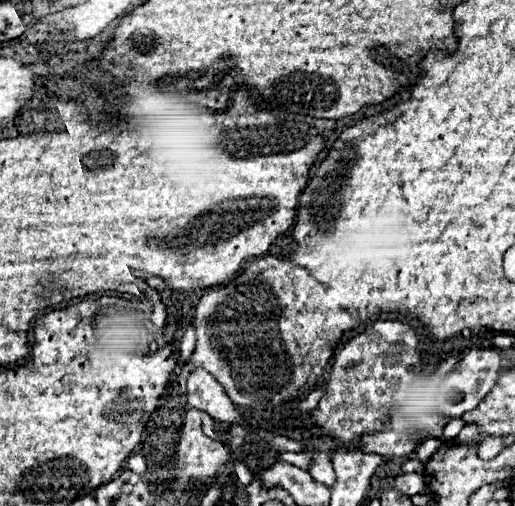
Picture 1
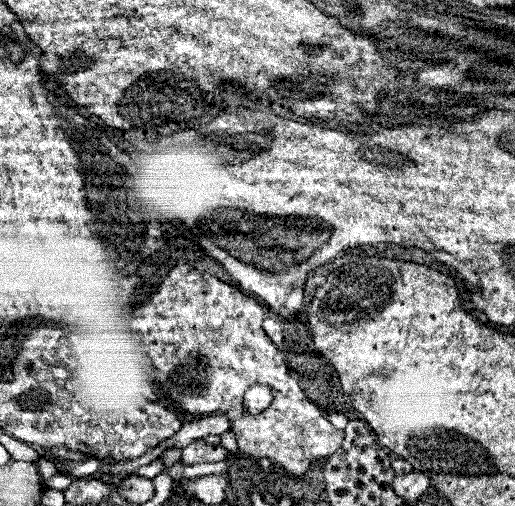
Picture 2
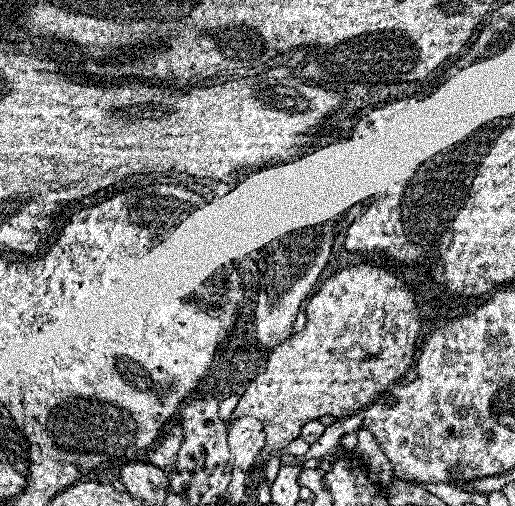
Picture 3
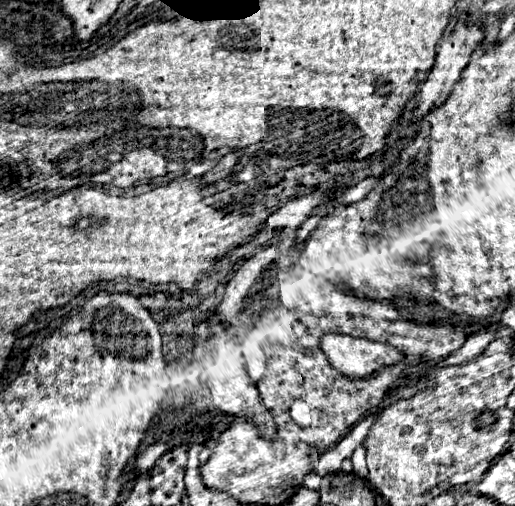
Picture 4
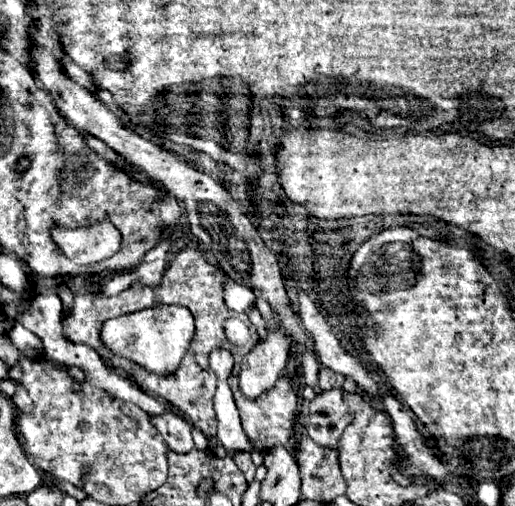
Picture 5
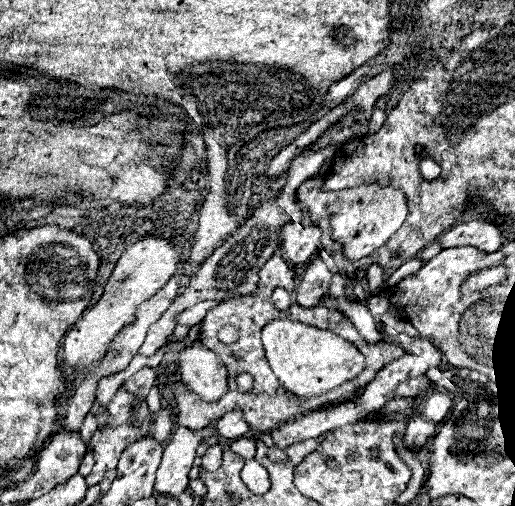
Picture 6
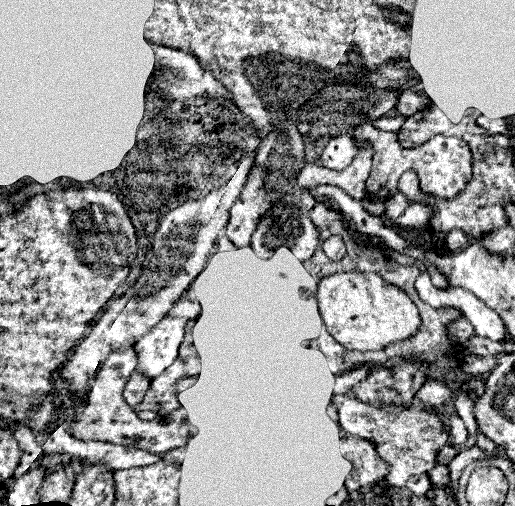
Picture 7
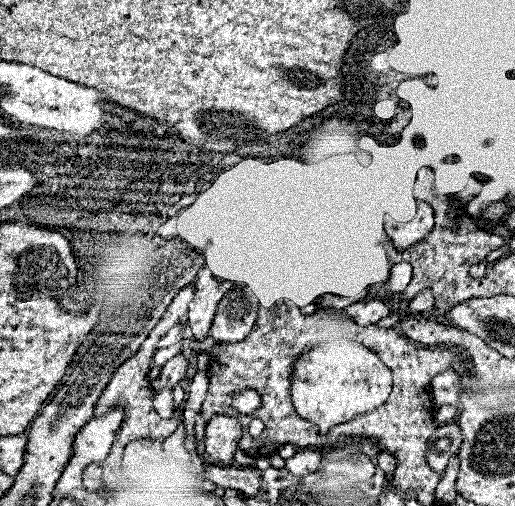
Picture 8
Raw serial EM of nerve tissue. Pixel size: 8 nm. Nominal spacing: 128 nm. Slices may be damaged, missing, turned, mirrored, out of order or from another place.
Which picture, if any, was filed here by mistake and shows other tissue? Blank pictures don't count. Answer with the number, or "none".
none

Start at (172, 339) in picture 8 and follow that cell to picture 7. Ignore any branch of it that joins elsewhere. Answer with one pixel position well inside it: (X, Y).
(158, 349)

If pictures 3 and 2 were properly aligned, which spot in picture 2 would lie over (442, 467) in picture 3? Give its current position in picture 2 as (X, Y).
(103, 454)

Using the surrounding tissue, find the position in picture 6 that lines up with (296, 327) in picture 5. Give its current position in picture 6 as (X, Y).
(164, 321)

